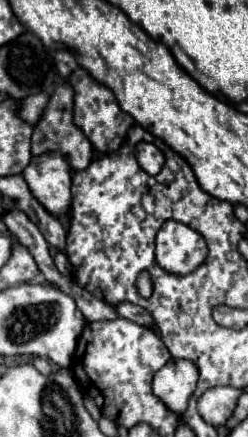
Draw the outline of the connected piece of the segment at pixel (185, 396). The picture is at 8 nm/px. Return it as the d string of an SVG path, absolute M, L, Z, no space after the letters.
M169 359L165 367L155 373L153 393L159 397L173 413L181 415L187 409L189 397L197 385L197 367L185 359Z

